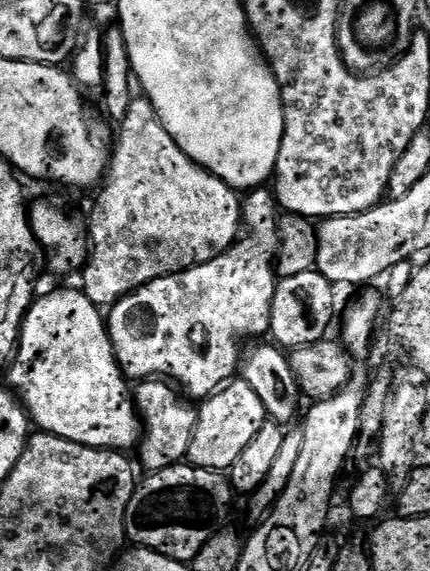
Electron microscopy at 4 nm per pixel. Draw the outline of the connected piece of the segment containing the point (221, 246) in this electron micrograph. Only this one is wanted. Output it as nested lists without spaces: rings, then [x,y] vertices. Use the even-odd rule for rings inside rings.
[[[134,97],[131,109],[127,109],[127,117],[120,119],[119,127],[121,132],[116,132],[109,170],[100,188],[101,196],[97,199],[97,212],[88,228],[91,254],[83,268],[85,296],[102,309],[113,308],[125,295],[161,275],[174,275],[219,257],[237,242],[243,228],[242,196],[206,167],[191,161],[191,157],[175,145],[171,133],[163,129],[163,121],[159,121],[155,105],[151,105],[149,99]]]

